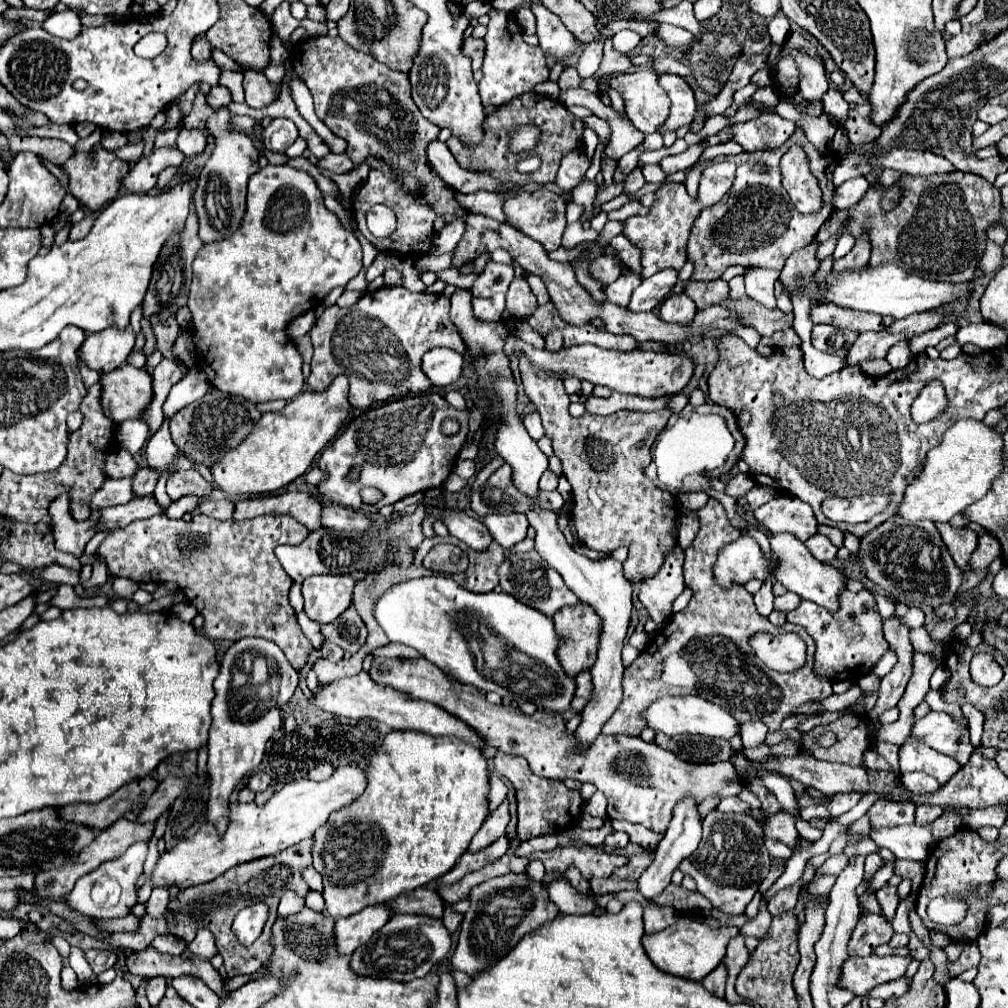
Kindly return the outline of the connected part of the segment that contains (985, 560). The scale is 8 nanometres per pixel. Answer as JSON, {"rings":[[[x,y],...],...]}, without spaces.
{"rings":[[[985,533],[979,537],[979,545],[977,549],[971,553],[971,559],[969,559],[969,567],[971,569],[985,569],[987,565],[991,565],[991,561],[995,557],[1001,555],[1001,545],[999,541],[991,535],[991,533]]]}

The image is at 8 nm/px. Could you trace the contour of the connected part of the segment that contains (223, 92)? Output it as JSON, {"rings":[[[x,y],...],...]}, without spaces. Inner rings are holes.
{"rings":[[[221,85],[213,87],[211,93],[207,95],[207,103],[209,103],[209,107],[213,107],[213,109],[227,107],[231,101],[233,101],[233,99],[231,99],[231,91],[229,91],[227,87],[221,87]]]}

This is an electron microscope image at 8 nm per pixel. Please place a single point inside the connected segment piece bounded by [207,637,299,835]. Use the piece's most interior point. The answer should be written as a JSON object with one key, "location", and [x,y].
{"location":[246,711]}

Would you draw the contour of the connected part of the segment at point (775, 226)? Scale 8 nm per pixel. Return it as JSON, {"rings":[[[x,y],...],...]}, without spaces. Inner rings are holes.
{"rings":[[[796,126],[795,133],[786,141],[783,147],[775,151],[755,151],[755,153],[741,153],[731,157],[737,165],[737,179],[733,183],[733,189],[713,207],[703,209],[689,235],[687,243],[687,257],[695,261],[695,273],[693,281],[711,281],[719,279],[721,273],[729,265],[743,265],[743,267],[767,267],[781,271],[785,265],[785,259],[815,241],[821,225],[833,215],[835,211],[835,185],[831,181],[833,171],[839,163],[837,155],[821,153],[806,139],[800,126]],[[800,144],[803,147],[809,161],[811,171],[819,179],[821,191],[823,191],[823,211],[815,215],[803,215],[795,209],[795,205],[789,201],[787,191],[783,189],[779,181],[779,157],[792,147]],[[755,165],[763,165],[765,171],[755,171]]]}

